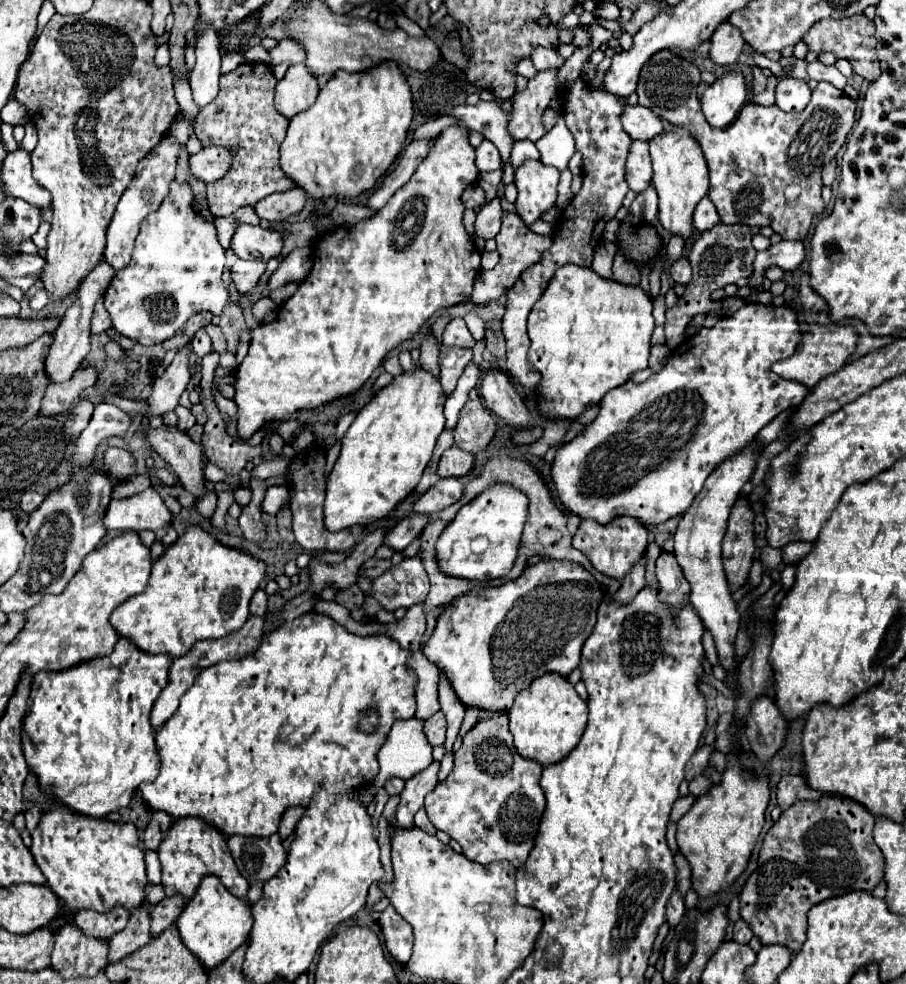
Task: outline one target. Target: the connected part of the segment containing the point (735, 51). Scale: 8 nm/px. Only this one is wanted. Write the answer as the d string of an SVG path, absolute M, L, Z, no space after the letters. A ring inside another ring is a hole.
M722 23L716 33L712 33L710 43L710 59L720 67L734 65L742 47L746 45L746 41L740 37L740 31L728 23Z

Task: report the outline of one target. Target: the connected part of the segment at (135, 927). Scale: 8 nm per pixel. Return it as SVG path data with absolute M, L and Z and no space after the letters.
M144 905L144 909L136 909L136 913L130 915L130 921L124 927L124 931L116 933L116 937L112 937L112 941L108 943L108 947L110 947L108 963L116 963L116 961L124 959L126 955L144 947L148 941L150 941L148 909Z

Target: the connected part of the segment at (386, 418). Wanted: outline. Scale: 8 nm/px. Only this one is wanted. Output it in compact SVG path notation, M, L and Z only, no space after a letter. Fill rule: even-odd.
M416 369L416 373L402 373L394 379L392 385L384 387L376 397L360 409L354 423L342 437L338 461L328 475L326 481L326 499L324 499L324 527L328 531L342 531L354 525L374 525L380 519L388 517L400 501L404 501L418 485L430 457L434 451L434 443L438 435L444 431L444 403L446 397L442 393L440 381L424 369Z

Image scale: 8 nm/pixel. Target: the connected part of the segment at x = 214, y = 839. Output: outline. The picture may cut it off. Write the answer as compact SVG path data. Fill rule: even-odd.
M184 817L174 821L158 847L158 857L162 861L162 885L168 897L182 895L186 901L192 899L200 881L208 875L216 875L234 897L244 899L248 893L248 881L238 873L224 835L198 817Z

